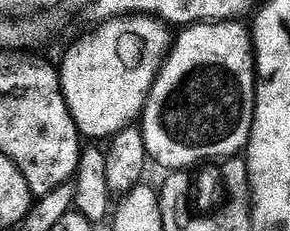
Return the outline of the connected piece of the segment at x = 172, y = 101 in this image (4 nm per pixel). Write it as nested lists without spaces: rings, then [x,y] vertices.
[[[237,19],[218,21],[216,23],[198,23],[182,28],[181,33],[176,34],[171,48],[168,50],[165,63],[161,72],[157,74],[155,83],[151,87],[149,97],[145,101],[145,112],[139,128],[145,134],[145,149],[154,162],[165,168],[165,171],[189,171],[202,163],[212,162],[214,159],[228,159],[240,154],[249,144],[249,132],[253,130],[253,106],[257,103],[257,83],[255,80],[255,54],[253,51],[253,40],[248,28],[241,26],[242,22]]]

